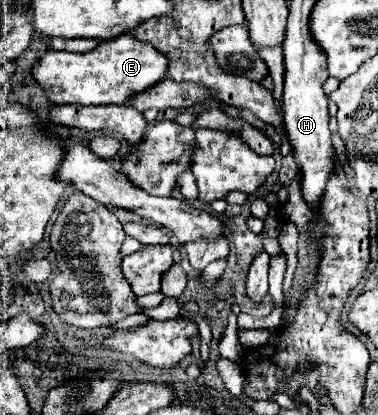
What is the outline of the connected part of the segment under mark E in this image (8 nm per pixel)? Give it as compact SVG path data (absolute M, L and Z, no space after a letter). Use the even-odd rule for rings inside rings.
M130 34L118 36L118 40L102 40L94 50L84 54L46 50L38 62L30 68L32 78L44 90L52 104L126 104L126 100L138 92L144 92L152 84L164 78L168 60L156 52L152 44L134 40Z

